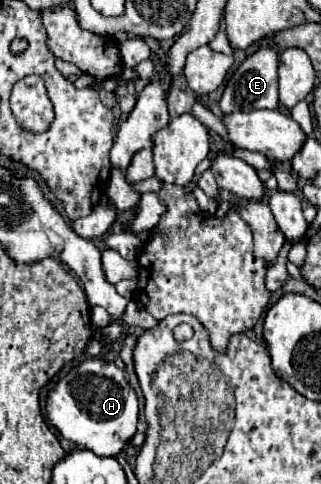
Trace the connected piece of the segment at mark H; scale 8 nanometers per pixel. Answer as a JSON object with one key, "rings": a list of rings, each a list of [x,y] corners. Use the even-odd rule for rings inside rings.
{"rings":[[[86,359],[70,369],[50,391],[46,411],[50,423],[64,439],[100,457],[116,457],[122,453],[138,429],[138,397],[134,389],[128,385],[124,371],[102,359]]]}

